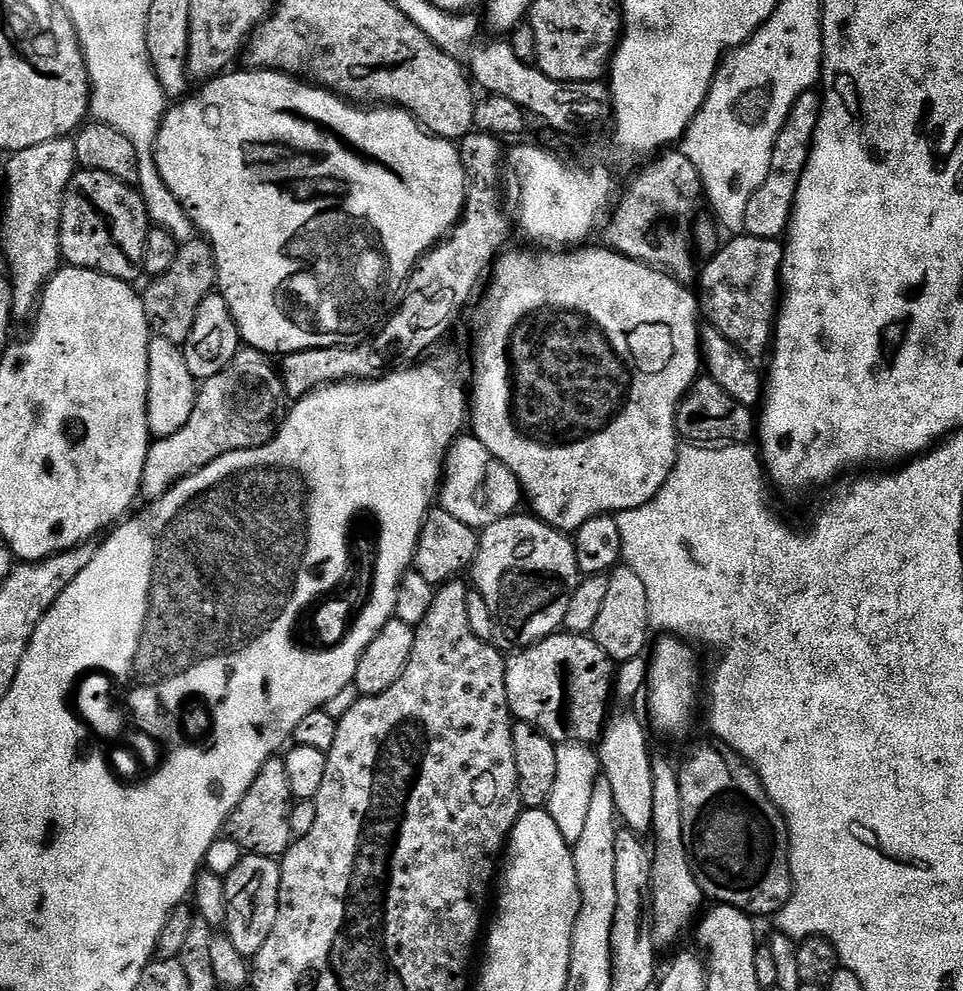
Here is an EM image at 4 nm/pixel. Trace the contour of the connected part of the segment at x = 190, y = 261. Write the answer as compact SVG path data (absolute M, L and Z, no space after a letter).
M193 238L180 245L174 266L170 266L166 274L155 277L151 283L142 292L148 327L153 336L161 336L166 338L166 342L182 346L186 338L190 338L190 329L194 327L194 317L198 314L198 306L202 306L202 298L209 296L217 287L216 259L212 245L203 238Z

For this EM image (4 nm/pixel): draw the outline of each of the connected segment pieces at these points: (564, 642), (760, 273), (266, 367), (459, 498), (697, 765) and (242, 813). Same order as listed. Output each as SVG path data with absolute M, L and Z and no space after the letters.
M561 631L547 636L528 648L513 651L507 657L504 669L506 698L513 717L519 723L534 726L557 746L569 742L592 746L604 735L606 717L610 712L608 700L610 704L614 696L614 662L591 635L574 636L571 632Z
M736 234L698 272L698 299L703 319L717 328L753 362L769 355L774 344L778 305L782 299L785 245L747 234Z
M245 347L232 359L230 366L222 370L222 374L214 374L214 378L205 380L199 385L194 410L188 421L177 428L174 434L161 436L149 443L140 496L148 499L148 502L158 502L162 494L169 492L178 481L202 470L210 462L214 462L214 458L222 454L230 454L234 450L250 450L269 444L279 432L281 421L289 411L288 391L284 388L284 380L280 377L277 365L265 353Z
M462 434L452 443L442 473L442 483L438 488L438 504L445 512L454 514L458 522L477 530L489 528L507 516L517 515L522 493L520 483L514 474L478 438L471 434Z
M711 743L694 745L688 761L678 768L682 830L694 878L698 878L698 886L709 901L734 906L753 918L775 917L792 893L788 824L780 813L780 807L765 790L760 775L727 744Z
M274 755L268 759L266 766L262 766L262 770L258 770L258 778L250 782L250 790L246 790L242 802L238 802L238 806L228 816L227 839L238 842L245 853L254 856L283 856L294 839L290 830L290 810L293 803L286 762L279 755Z

